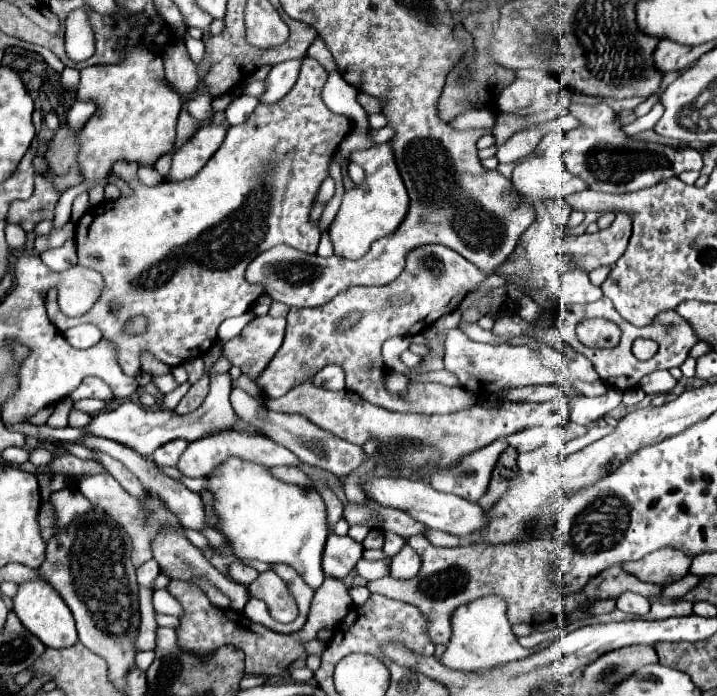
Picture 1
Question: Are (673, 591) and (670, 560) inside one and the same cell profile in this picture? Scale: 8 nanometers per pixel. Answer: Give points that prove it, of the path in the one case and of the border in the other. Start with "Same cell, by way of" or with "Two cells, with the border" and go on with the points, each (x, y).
Two cells, with the border (664, 586), (668, 586), (673, 582), (679, 581), (689, 574)

